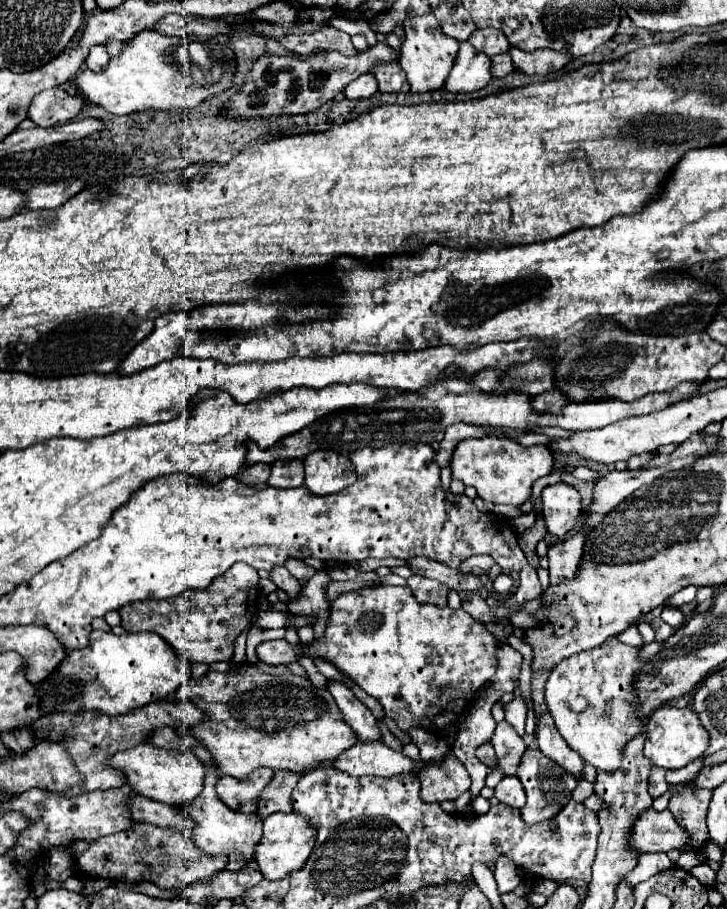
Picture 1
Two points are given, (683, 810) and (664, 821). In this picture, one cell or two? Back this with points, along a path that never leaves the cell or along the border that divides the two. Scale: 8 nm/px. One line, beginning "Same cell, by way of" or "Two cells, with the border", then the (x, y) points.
Two cells, with the border (667, 809), (677, 819), (678, 824), (689, 833), (689, 839), (692, 840), (692, 844), (687, 847)

